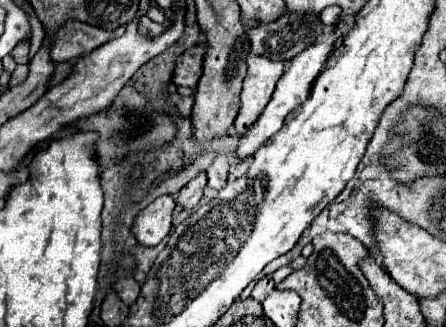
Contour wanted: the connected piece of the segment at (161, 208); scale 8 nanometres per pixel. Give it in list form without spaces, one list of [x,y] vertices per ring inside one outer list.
[[[170,194],[158,196],[152,204],[148,204],[134,220],[134,236],[144,246],[160,244],[170,228],[172,228],[172,212],[176,208],[176,200]]]

